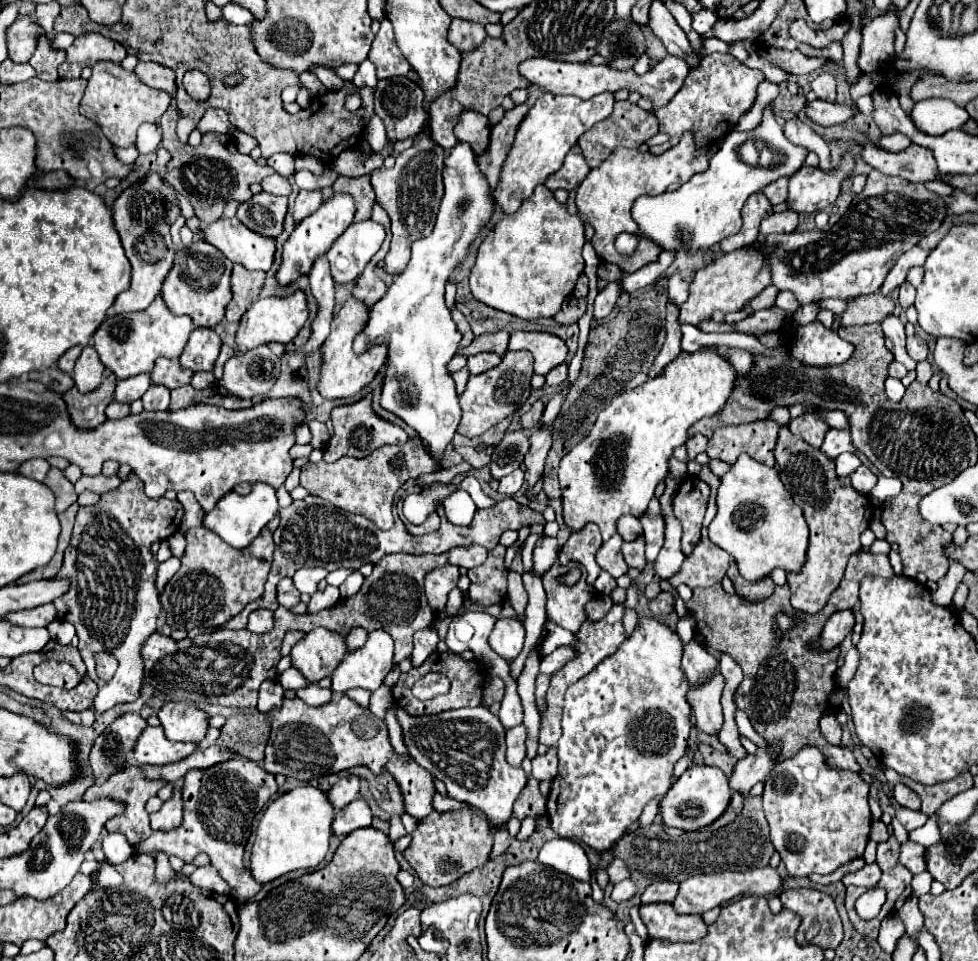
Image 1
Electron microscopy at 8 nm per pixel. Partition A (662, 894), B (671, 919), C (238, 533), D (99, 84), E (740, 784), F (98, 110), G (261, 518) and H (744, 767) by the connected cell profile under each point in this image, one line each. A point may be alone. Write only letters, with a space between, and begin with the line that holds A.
A
B
C G
D F
E H

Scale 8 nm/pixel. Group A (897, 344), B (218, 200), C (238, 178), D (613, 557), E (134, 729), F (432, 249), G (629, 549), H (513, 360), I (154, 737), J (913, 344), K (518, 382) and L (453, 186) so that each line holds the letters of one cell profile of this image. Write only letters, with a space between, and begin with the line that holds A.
A
B C
D
E
F L
G
H K
I
J

